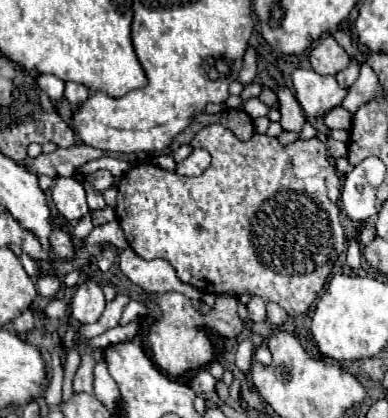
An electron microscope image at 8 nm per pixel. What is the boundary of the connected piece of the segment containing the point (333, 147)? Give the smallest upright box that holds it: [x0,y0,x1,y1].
[327,134,347,158]

